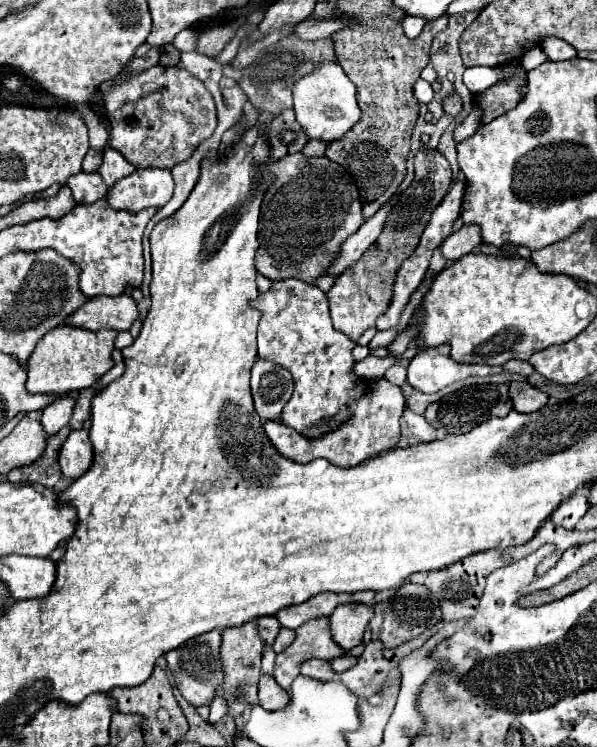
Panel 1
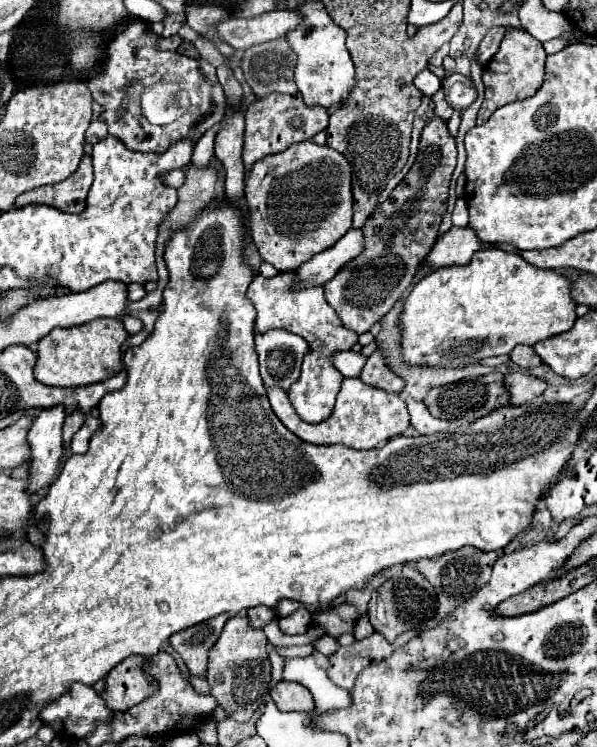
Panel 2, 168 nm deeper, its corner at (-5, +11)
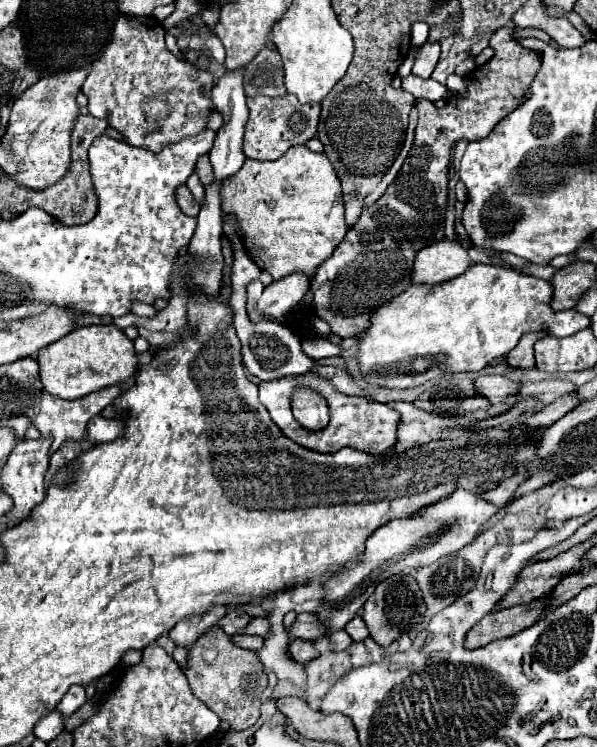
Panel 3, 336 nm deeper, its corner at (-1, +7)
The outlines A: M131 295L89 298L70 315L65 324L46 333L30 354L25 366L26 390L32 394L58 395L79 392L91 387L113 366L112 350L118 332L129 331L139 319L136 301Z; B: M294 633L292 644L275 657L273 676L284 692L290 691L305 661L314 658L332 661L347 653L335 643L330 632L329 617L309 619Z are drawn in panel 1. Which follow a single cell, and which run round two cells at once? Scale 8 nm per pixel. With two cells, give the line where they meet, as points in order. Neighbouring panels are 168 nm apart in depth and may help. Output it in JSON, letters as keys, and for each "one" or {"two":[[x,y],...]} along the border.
{"A":{"two":[[65,324],[73,324],[90,330],[108,328],[117,332]]},"B":"one"}

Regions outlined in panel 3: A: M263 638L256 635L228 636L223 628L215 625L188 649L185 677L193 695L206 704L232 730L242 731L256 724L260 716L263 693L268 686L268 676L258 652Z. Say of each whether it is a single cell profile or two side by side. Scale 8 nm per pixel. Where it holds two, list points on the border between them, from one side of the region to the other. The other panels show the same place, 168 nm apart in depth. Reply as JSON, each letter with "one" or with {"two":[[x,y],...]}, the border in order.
{"A":{"two":[[231,636],[230,638],[235,643],[245,648],[254,649],[257,652]]}}

